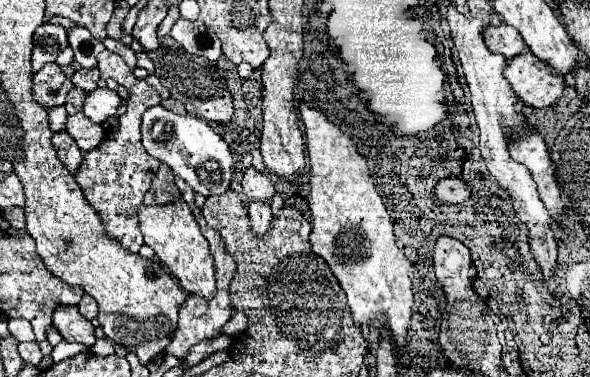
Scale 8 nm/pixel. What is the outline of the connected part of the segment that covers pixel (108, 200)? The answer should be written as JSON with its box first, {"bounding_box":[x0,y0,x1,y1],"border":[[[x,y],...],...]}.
{"bounding_box":[76,50,162,252],"border":[[[104,50],[98,56],[98,70],[100,76],[104,80],[114,78],[118,84],[122,84],[124,88],[130,90],[130,98],[126,100],[126,114],[118,118],[118,126],[106,132],[106,138],[90,152],[84,154],[84,160],[80,164],[80,172],[76,176],[86,200],[90,202],[90,206],[100,214],[104,228],[110,236],[114,236],[124,248],[128,248],[130,252],[138,252],[140,246],[144,244],[142,240],[142,232],[138,228],[138,206],[142,204],[144,194],[148,192],[152,178],[158,172],[160,162],[152,156],[148,156],[148,152],[144,152],[144,146],[140,142],[140,120],[142,114],[150,108],[162,102],[160,94],[148,86],[144,80],[138,80],[132,74],[132,68],[126,66],[126,62],[110,52]]]}

